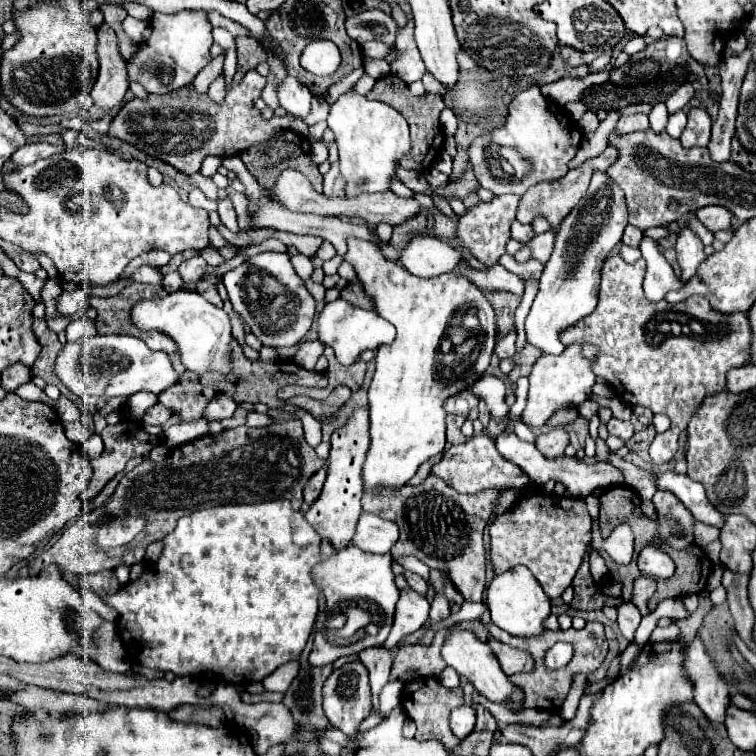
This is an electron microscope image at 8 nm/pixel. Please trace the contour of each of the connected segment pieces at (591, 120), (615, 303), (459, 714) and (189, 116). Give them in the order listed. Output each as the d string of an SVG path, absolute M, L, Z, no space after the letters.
M588 110L578 121L578 125L584 133L594 132L600 124L595 112Z
M620 255L604 261L600 301L596 309L561 332L564 345L582 341L594 343L598 355L592 371L606 379L614 395L628 405L644 405L652 413L664 413L672 419L666 433L656 435L650 445L654 463L668 463L678 445L678 435L686 429L690 417L700 407L698 401L726 387L726 371L750 361L750 323L746 313L718 313L710 309L706 297L690 297L682 303L652 303L642 291L646 261L628 265Z
M462 705L462 707L452 711L452 715L450 715L450 727L452 727L452 733L458 739L468 737L472 733L474 725L476 725L476 709L474 707Z
M252 69L240 83L230 83L220 105L214 103L208 95L198 95L194 85L186 85L166 95L148 95L146 101L134 97L132 101L124 103L124 107L112 119L108 135L134 145L146 155L156 157L186 175L192 175L200 169L204 157L208 155L238 155L250 147L268 145L272 137L278 137L282 131L291 128L291 121L297 117L274 115L266 120L262 119L262 113L254 107L254 101L260 97L264 85L266 77Z

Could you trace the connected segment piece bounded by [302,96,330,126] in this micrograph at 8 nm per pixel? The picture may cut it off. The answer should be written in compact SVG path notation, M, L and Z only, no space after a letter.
M314 97L311 106L310 114L302 119L308 126L311 126L318 121L324 121L327 119L330 110L330 105L326 102L324 97Z

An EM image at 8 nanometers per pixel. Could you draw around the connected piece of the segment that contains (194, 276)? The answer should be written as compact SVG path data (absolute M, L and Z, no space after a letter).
M192 257L192 259L184 261L184 263L178 267L178 273L180 273L182 281L184 281L184 285L182 285L184 291L190 291L188 285L194 283L194 281L198 281L198 279L202 277L204 267L206 267L206 261L204 261L202 257Z

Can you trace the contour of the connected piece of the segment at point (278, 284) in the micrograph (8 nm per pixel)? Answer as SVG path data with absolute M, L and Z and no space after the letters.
M258 253L250 257L248 263L228 271L222 283L234 311L246 321L262 345L292 347L302 343L304 335L310 331L316 315L316 301L296 275L286 253Z

